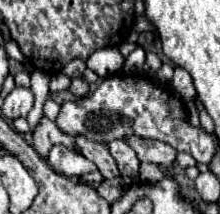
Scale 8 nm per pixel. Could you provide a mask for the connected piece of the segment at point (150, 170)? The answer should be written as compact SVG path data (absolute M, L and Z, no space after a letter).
M143 162L140 165L139 177L143 183L155 184L165 178L165 172L157 164Z

